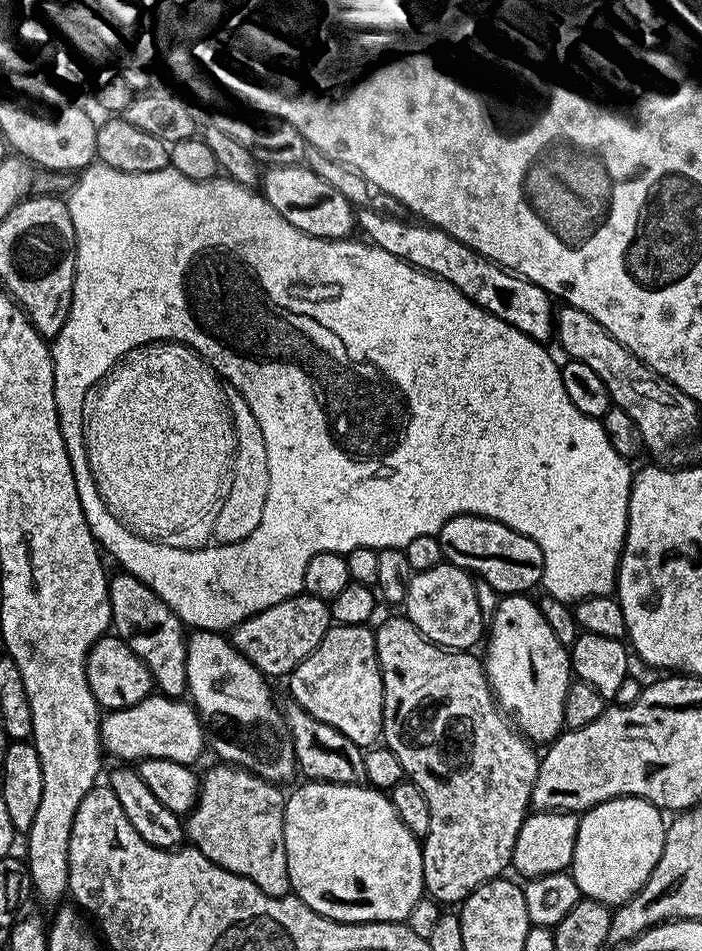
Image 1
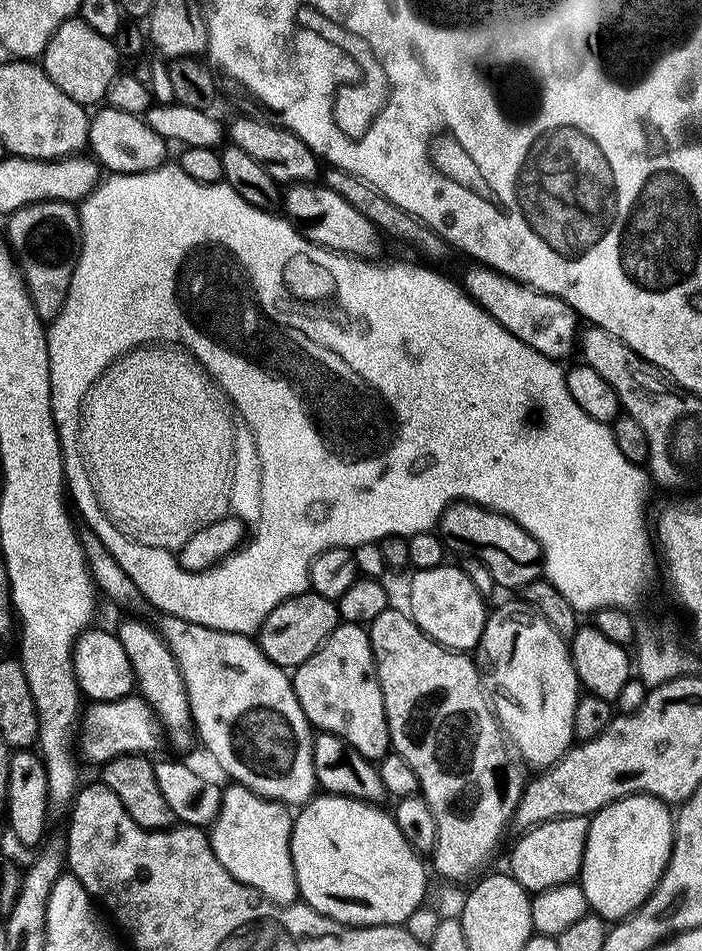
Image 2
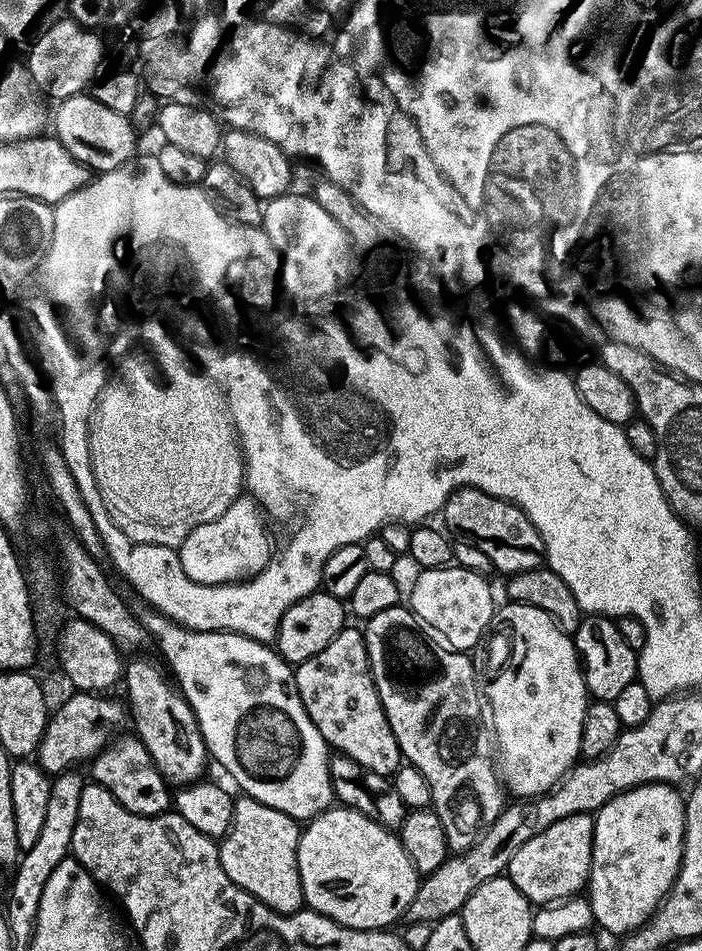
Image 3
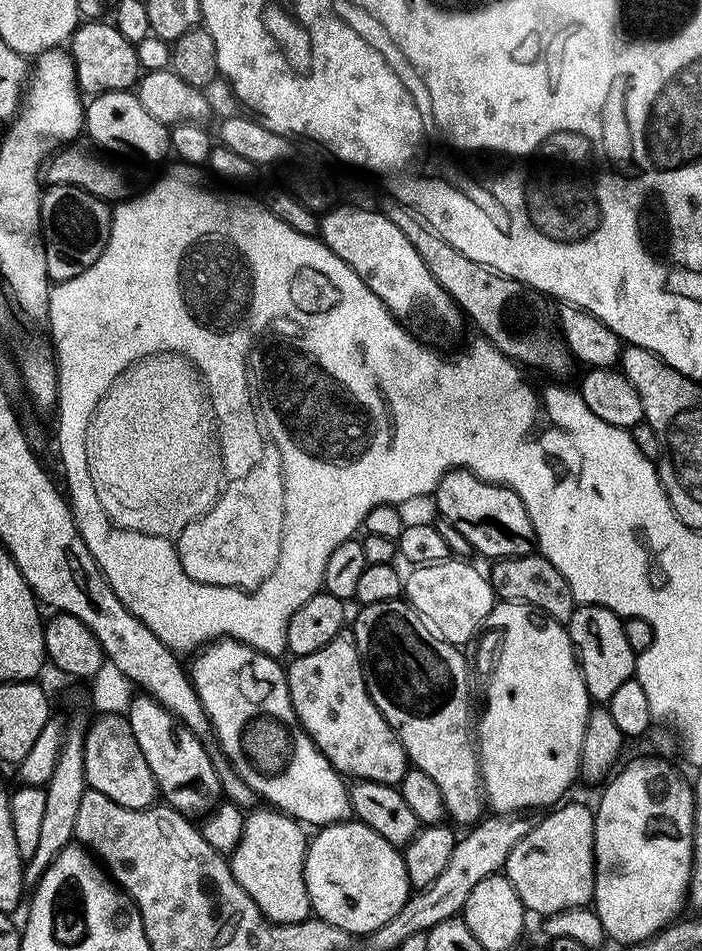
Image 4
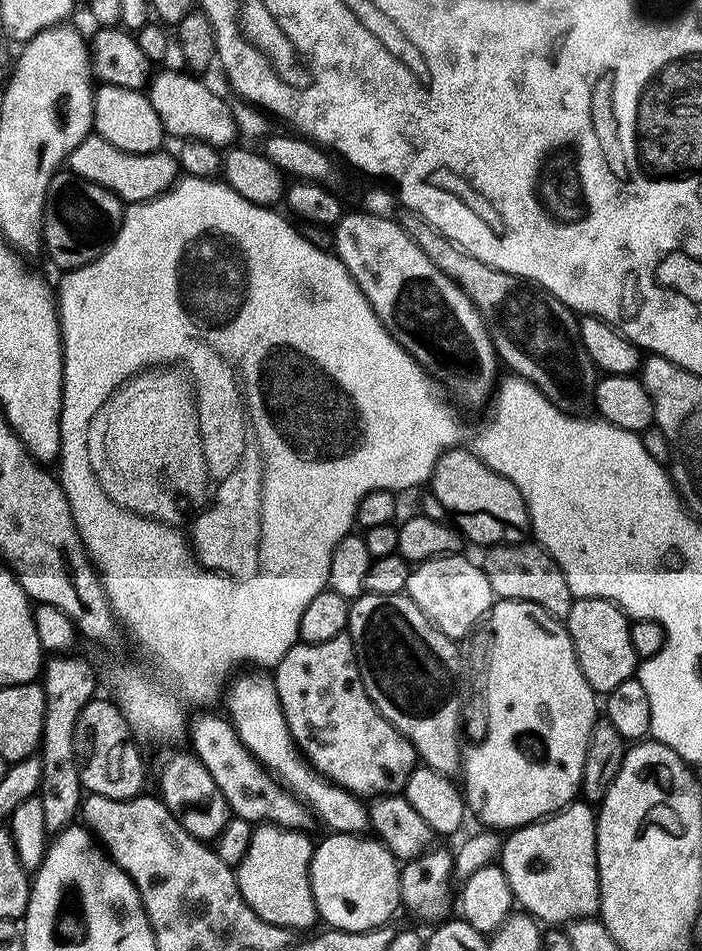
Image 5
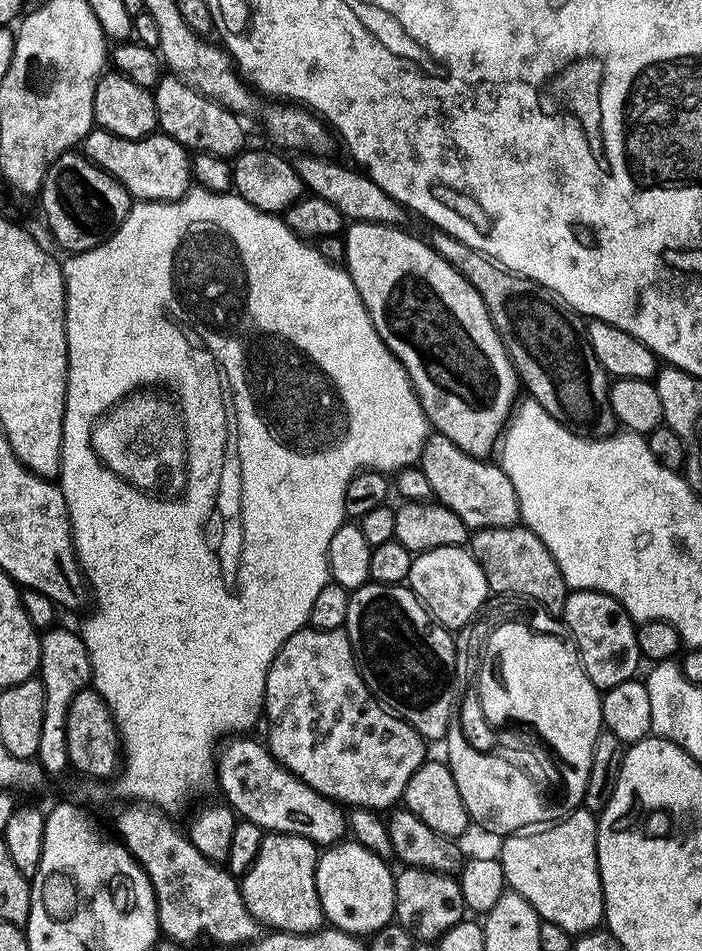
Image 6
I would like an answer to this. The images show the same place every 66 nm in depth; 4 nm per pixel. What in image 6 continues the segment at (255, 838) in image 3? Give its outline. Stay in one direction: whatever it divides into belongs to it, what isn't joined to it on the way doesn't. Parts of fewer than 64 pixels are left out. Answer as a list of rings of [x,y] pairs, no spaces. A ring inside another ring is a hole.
[[[281,832],[265,835],[254,866],[239,881],[240,893],[252,917],[278,932],[320,931],[325,919],[316,885],[317,859],[317,845],[306,838]]]

